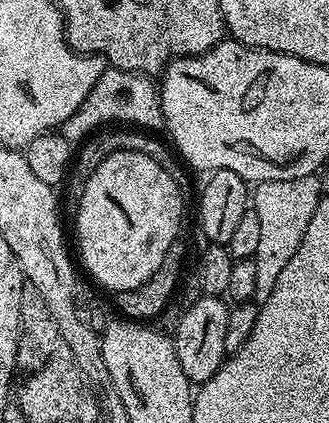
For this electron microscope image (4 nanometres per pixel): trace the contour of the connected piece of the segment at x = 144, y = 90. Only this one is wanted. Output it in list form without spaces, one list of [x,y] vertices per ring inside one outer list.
[[[104,69],[103,75],[97,80],[97,84],[93,84],[81,108],[77,108],[77,112],[73,112],[73,116],[63,122],[61,132],[65,140],[79,144],[102,131],[106,122],[127,122],[123,124],[131,128],[142,128],[147,132],[162,131],[163,113],[156,83],[148,75],[136,74],[133,70]]]

